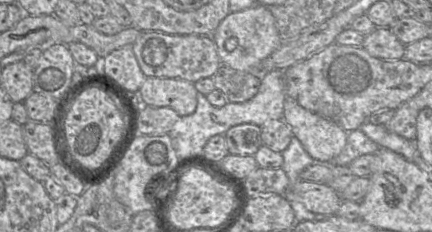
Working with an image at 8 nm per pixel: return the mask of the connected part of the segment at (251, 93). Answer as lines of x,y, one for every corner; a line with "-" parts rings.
221,66
211,77
215,89
220,90
229,102
241,103
253,98
260,87
261,75

